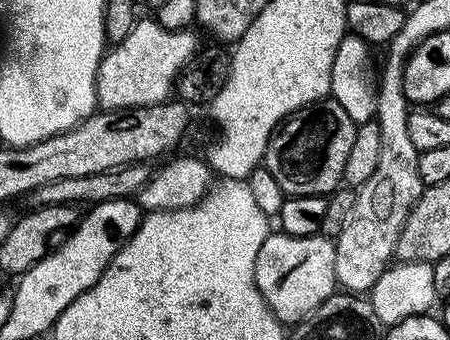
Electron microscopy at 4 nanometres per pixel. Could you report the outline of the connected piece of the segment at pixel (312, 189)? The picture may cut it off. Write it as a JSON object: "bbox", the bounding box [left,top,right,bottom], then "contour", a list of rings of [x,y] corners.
{"bbox":[264,98,358,196],"contour":[[[323,98],[316,104],[298,109],[290,116],[286,117],[276,128],[276,131],[267,142],[264,157],[264,167],[280,182],[280,190],[287,196],[324,196],[335,192],[343,183],[342,175],[344,166],[348,163],[348,153],[352,151],[352,142],[356,138],[358,125],[348,118],[340,102],[333,98]]]}

